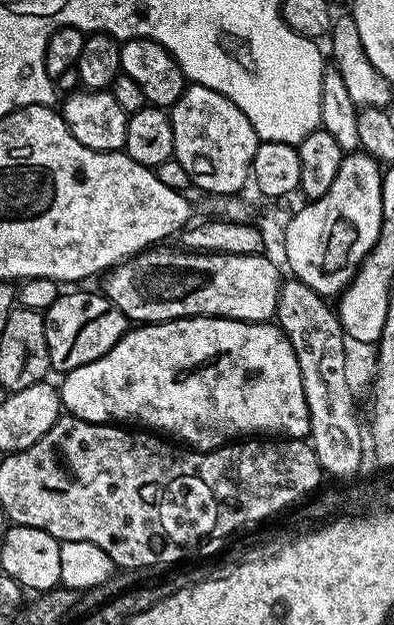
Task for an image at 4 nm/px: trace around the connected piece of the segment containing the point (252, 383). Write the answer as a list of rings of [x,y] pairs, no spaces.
[[[186,316],[184,320],[164,320],[161,324],[143,324],[140,326],[130,327],[123,338],[119,338],[119,342],[115,342],[115,346],[111,346],[111,350],[107,350],[107,354],[103,354],[99,358],[95,358],[95,362],[79,366],[75,370],[64,373],[60,377],[59,391],[61,398],[62,409],[70,416],[77,416],[79,419],[85,419],[89,423],[99,423],[108,425],[110,422],[125,422],[121,420],[130,420],[130,425],[140,426],[145,430],[152,430],[157,434],[164,434],[166,437],[172,438],[174,441],[180,442],[182,445],[188,446],[193,450],[212,450],[214,448],[222,447],[230,442],[236,441],[238,438],[253,438],[258,434],[268,434],[273,438],[288,438],[291,440],[300,440],[309,435],[309,411],[307,410],[307,402],[303,394],[303,382],[299,374],[299,362],[295,358],[295,350],[291,350],[291,342],[285,337],[285,333],[281,331],[280,327],[273,322],[250,322],[247,320],[227,320],[220,316]]]

